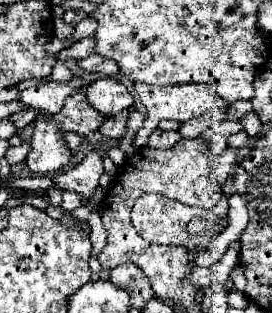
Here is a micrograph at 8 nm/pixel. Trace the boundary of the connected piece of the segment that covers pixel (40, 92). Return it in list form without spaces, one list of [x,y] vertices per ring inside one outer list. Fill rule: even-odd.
[[[74,76],[72,82],[66,82],[66,84],[60,84],[60,82],[46,82],[46,84],[40,84],[36,88],[28,88],[28,90],[22,90],[20,96],[18,96],[18,102],[28,106],[28,108],[36,108],[36,110],[44,110],[44,112],[50,112],[50,114],[56,114],[62,110],[64,106],[64,100],[80,90],[84,86],[82,78]]]

